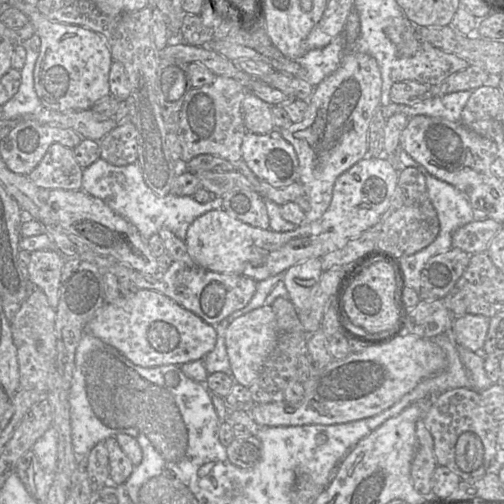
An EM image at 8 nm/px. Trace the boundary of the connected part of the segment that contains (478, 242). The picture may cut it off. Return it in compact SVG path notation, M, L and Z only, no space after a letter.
M475 219L453 232L452 248L460 249L470 255L485 253L502 226L493 219Z

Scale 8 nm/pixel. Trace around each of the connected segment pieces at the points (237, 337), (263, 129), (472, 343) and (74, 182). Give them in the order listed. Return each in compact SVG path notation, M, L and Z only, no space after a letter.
M264 305L234 319L225 330L225 347L236 383L249 387L259 376L277 342L276 315L271 305Z
M247 93L244 97L242 113L247 132L263 135L276 128L272 106L252 93Z
M474 314L455 317L451 335L456 344L472 352L482 351L489 328L489 319Z
M54 143L27 176L46 190L81 190L83 169L75 160L73 149Z

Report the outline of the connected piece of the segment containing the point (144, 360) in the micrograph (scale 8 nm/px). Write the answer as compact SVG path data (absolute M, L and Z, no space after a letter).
M139 289L133 297L122 296L104 305L89 321L85 333L113 346L141 367L182 365L203 360L217 342L215 326L207 324L172 299L147 289Z

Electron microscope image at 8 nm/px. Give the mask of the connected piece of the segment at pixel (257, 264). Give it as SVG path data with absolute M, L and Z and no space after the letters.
M366 157L360 160L336 179L331 203L321 218L312 223L302 223L289 232L262 230L231 217L224 210L209 211L195 219L189 226L184 239L187 252L196 265L209 271L241 275L256 282L266 280L308 259L320 259L330 252L343 248L351 239L373 229L391 205L397 187L398 173L398 169L386 157Z

